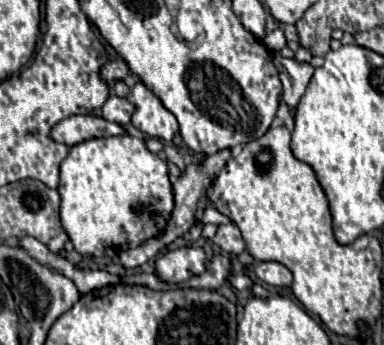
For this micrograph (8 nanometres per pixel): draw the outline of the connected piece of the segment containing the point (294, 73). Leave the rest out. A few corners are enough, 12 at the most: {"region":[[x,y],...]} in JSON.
{"region":[[273,52],[283,100],[294,110],[315,68]]}

